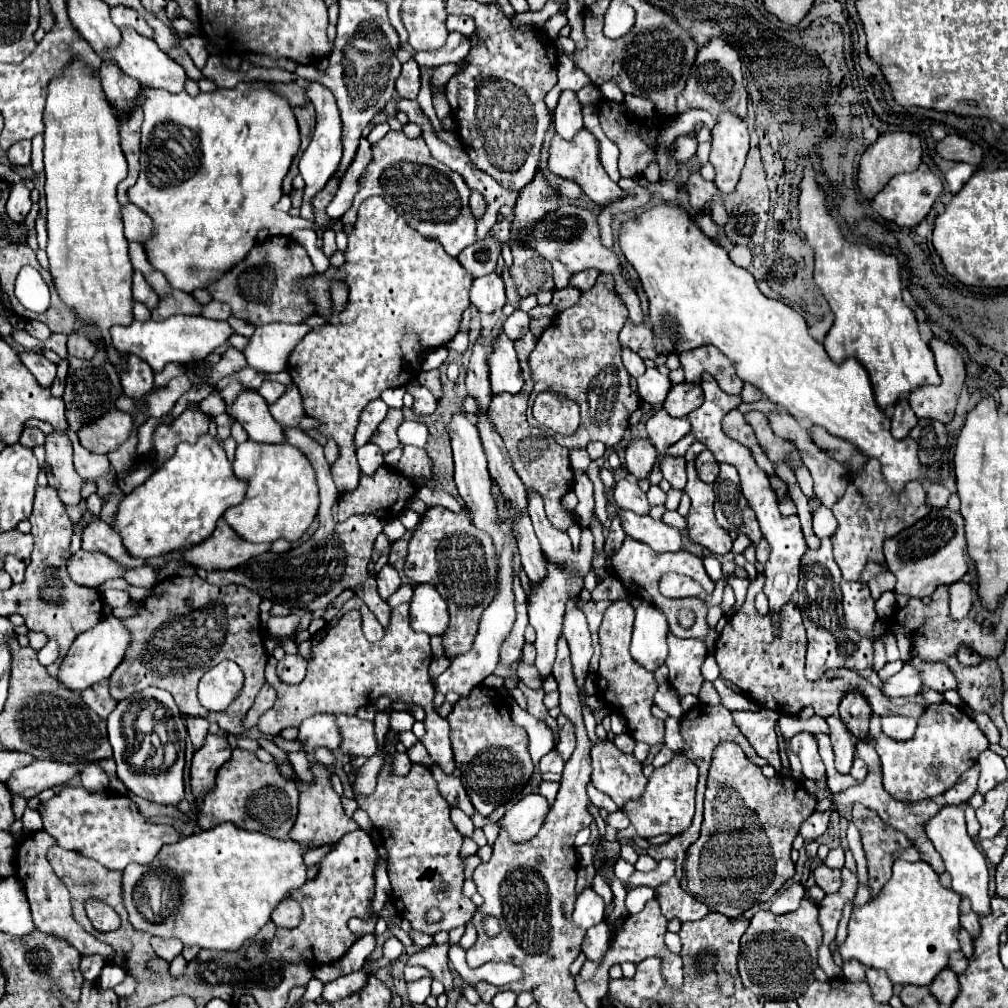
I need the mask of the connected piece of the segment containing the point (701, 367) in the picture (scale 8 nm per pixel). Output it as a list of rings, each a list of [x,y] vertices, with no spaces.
[[[713,345],[697,347],[693,351],[683,351],[683,353],[679,353],[679,359],[685,369],[685,381],[699,383],[701,375],[707,371],[717,379],[719,387],[725,393],[737,395],[743,387],[743,381],[737,377],[733,363],[727,359],[727,355],[717,351],[717,347],[713,347]]]

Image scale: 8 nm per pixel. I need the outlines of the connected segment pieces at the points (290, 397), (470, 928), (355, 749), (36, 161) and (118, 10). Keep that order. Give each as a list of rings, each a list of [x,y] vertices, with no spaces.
[[[293,383],[285,387],[285,393],[273,405],[273,417],[281,425],[299,425],[301,419],[305,417],[301,395],[299,395],[299,391],[297,391],[297,387]]]
[[[467,923],[467,925],[465,925],[465,935],[461,937],[459,945],[461,945],[461,947],[465,947],[465,949],[469,949],[475,941],[477,941],[477,929],[475,929],[475,925],[473,925],[473,923]]]
[[[339,715],[337,725],[341,727],[341,749],[347,755],[363,755],[373,757],[379,749],[379,741],[375,737],[375,725],[373,721],[361,721],[359,717]]]
[[[35,135],[33,137],[33,159],[31,159],[33,171],[39,173],[43,171],[43,135]]]
[[[113,7],[111,9],[111,19],[113,23],[119,27],[119,29],[125,29],[125,27],[131,27],[135,29],[139,35],[143,37],[153,37],[153,29],[145,23],[145,19],[141,19],[137,15],[137,11],[129,11],[129,7]]]

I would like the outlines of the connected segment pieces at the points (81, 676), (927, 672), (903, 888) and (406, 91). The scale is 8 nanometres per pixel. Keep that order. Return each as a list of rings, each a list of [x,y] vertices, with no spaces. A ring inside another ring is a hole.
[[[105,617],[101,619],[95,627],[83,631],[71,645],[67,657],[63,659],[63,665],[61,665],[61,671],[59,671],[59,681],[69,687],[69,689],[85,689],[85,687],[91,687],[95,683],[99,683],[101,679],[109,677],[117,665],[123,661],[125,657],[125,651],[131,643],[131,633],[129,629],[123,625],[121,619],[117,617]]]
[[[913,655],[909,663],[917,663],[921,667],[925,687],[939,691],[939,693],[945,693],[949,689],[957,689],[957,679],[945,663],[921,663],[917,659],[917,655]]]
[[[897,859],[893,863],[893,875],[881,889],[877,897],[867,901],[863,907],[857,907],[851,913],[849,919],[849,935],[845,943],[841,945],[841,957],[843,959],[857,959],[867,967],[875,969],[885,969],[889,973],[889,979],[893,983],[901,985],[919,985],[919,987],[929,987],[931,981],[949,967],[949,955],[953,951],[959,951],[959,903],[961,897],[945,889],[939,883],[939,875],[931,869],[929,863],[925,861],[903,861]]]
[[[409,59],[403,65],[403,71],[397,79],[397,93],[403,99],[415,99],[419,93],[419,65],[415,63],[415,59]]]

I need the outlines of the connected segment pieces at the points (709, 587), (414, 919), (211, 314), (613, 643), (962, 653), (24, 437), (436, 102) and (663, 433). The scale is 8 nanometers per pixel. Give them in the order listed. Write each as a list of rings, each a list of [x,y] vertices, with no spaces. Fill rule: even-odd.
[[[625,537],[623,545],[619,547],[619,551],[615,551],[615,553],[611,555],[611,569],[613,569],[613,575],[621,581],[621,585],[623,585],[629,593],[641,597],[641,599],[647,601],[647,603],[653,603],[657,609],[661,609],[661,611],[665,613],[665,617],[667,617],[667,621],[669,621],[669,631],[671,631],[673,635],[677,635],[677,637],[681,637],[681,639],[689,639],[689,637],[691,637],[691,639],[699,639],[699,641],[705,643],[707,649],[709,649],[709,641],[717,639],[717,631],[715,631],[715,629],[709,629],[709,625],[707,625],[707,603],[705,603],[703,599],[699,599],[699,597],[667,599],[667,597],[663,597],[663,595],[659,593],[659,589],[657,589],[657,581],[659,581],[661,573],[675,571],[675,573],[681,573],[681,575],[687,575],[687,577],[695,579],[695,581],[701,583],[703,589],[711,595],[715,583],[713,583],[713,581],[709,579],[709,575],[705,573],[705,569],[703,569],[703,559],[701,559],[701,557],[697,557],[697,555],[693,555],[693,553],[689,553],[689,551],[679,551],[679,553],[655,553],[649,545]],[[677,607],[695,607],[695,609],[693,609],[693,611],[695,611],[695,625],[693,625],[689,631],[685,631],[683,627],[679,627],[679,623],[677,623]]]
[[[389,755],[377,775],[375,791],[371,795],[359,793],[355,795],[355,801],[369,813],[373,825],[381,831],[389,855],[387,873],[393,889],[393,905],[399,917],[407,919],[415,931],[423,931],[427,935],[449,931],[471,921],[477,907],[463,895],[463,835],[451,823],[449,805],[439,795],[429,767],[413,765],[405,777],[399,777],[391,771]],[[433,907],[443,913],[443,919],[429,925],[425,915]]]
[[[211,301],[211,303],[203,305],[201,315],[203,315],[203,317],[209,317],[209,319],[227,319],[227,317],[231,315],[231,309],[229,309],[225,303]]]
[[[615,601],[603,617],[601,629],[599,629],[599,641],[601,641],[601,661],[597,669],[597,685],[599,685],[599,697],[603,703],[625,717],[627,733],[635,741],[643,741],[649,747],[655,747],[663,741],[663,721],[653,717],[653,695],[657,691],[657,683],[653,679],[653,673],[647,671],[643,665],[639,665],[631,653],[631,631],[633,631],[633,607],[627,601]]]
[[[959,647],[957,649],[957,661],[965,666],[973,666],[981,663],[978,662],[978,655],[974,652],[971,653],[971,649],[967,647]]]
[[[29,427],[29,429],[25,429],[25,431],[21,433],[21,441],[19,441],[19,443],[33,449],[35,445],[43,445],[43,443],[45,443],[45,435],[43,435],[43,431],[37,429],[37,427]]]
[[[437,95],[433,98],[433,105],[439,120],[442,120],[452,113],[451,106],[449,105],[447,99],[441,95]]]
[[[659,409],[655,415],[651,415],[645,425],[651,443],[659,453],[691,431],[691,423],[687,417],[671,417],[665,409]]]

